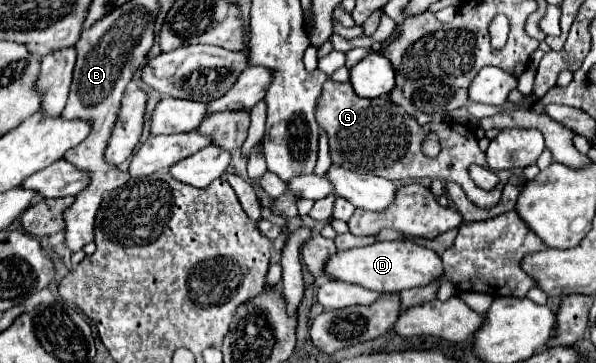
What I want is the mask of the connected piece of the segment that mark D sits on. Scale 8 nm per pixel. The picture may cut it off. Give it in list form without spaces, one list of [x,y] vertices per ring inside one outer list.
[[[381,241],[367,247],[337,251],[325,263],[325,271],[329,273],[329,277],[337,281],[361,285],[365,289],[379,291],[379,293],[399,293],[403,289],[423,287],[443,277],[441,257],[435,251],[415,245],[411,241]]]

